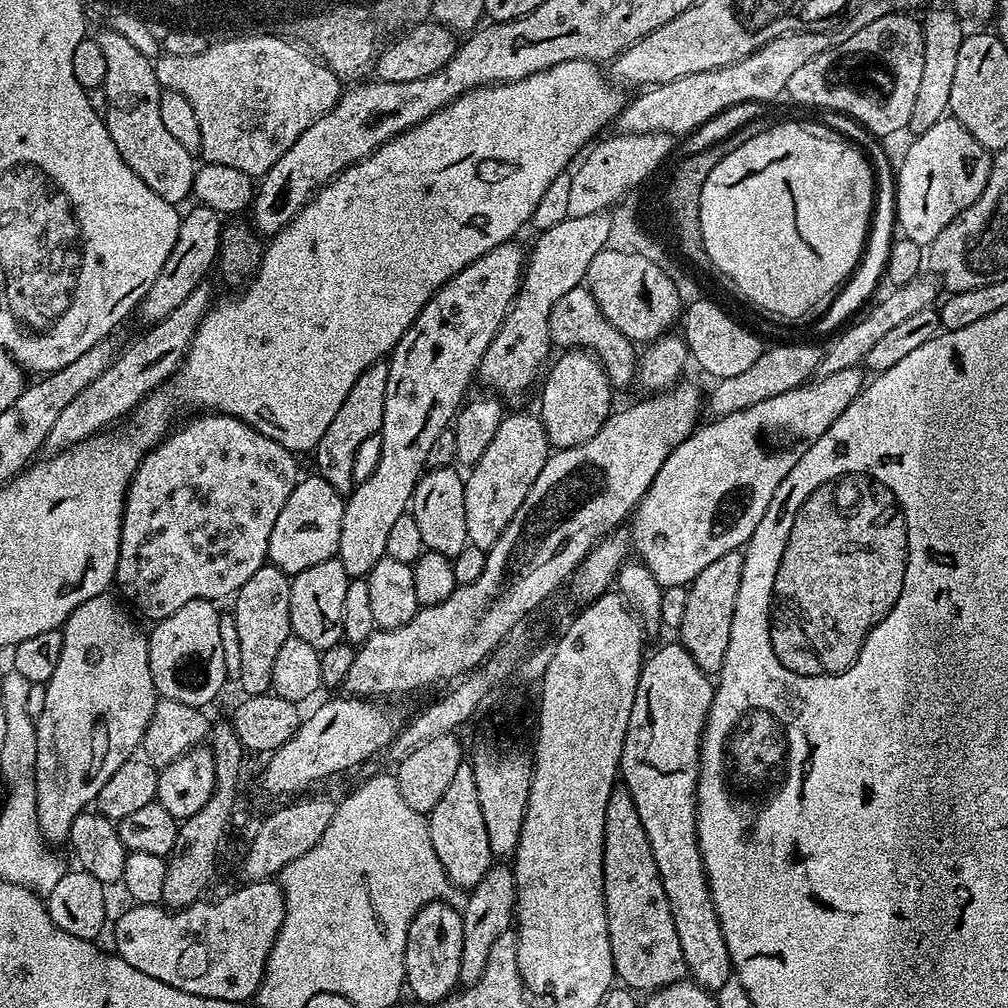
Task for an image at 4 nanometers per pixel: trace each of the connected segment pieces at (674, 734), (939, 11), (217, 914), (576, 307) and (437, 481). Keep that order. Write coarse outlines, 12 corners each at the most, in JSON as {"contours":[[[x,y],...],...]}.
{"contours":[[[680,643],[640,666],[627,788],[688,976],[732,959],[696,841],[700,739],[714,691]],[[951,7],[922,16],[922,78],[907,131],[949,115],[966,29]],[[275,879],[184,908],[133,903],[115,955],[239,1005],[286,914]],[[587,287],[550,310],[560,350],[590,350],[613,389],[635,381],[637,345],[606,322]],[[428,468],[410,511],[429,552],[469,545],[465,477]]]}

